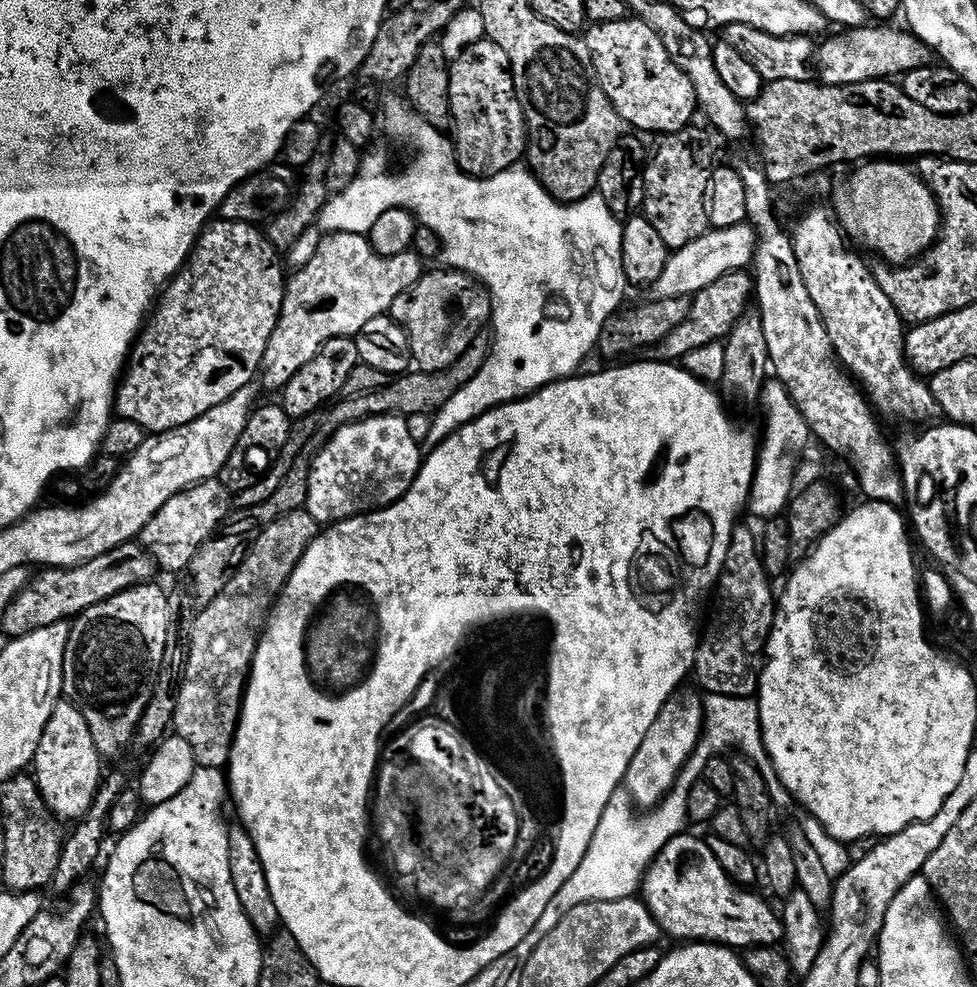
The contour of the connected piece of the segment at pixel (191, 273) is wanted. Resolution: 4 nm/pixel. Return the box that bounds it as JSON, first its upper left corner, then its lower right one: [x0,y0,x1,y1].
[114,218,286,434]

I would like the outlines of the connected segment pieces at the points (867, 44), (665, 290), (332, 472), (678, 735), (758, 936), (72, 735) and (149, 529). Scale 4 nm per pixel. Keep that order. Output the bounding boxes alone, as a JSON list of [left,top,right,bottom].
[[814,26,934,86],[650,223,756,300],[304,416,422,526],[623,691,705,810],[642,834,784,950],[34,702,102,822],[138,479,233,572]]

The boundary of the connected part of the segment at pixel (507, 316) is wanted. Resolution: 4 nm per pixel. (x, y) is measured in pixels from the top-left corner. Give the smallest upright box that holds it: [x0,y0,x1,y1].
[318,107,629,449]

